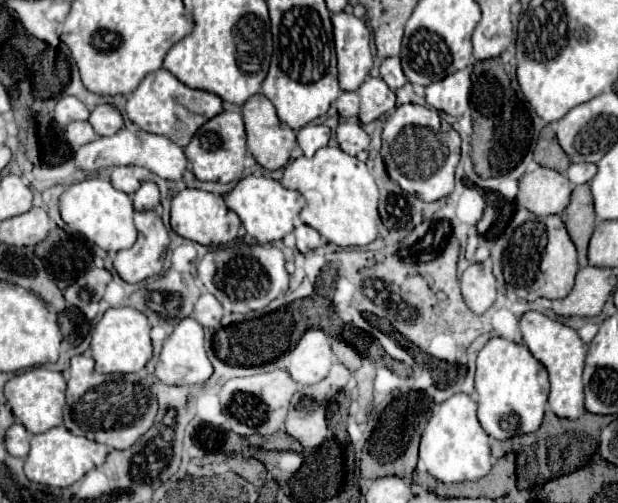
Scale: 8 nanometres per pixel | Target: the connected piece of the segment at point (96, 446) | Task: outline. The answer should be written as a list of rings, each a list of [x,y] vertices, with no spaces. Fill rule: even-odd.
[[[65,425],[53,427],[45,433],[31,437],[31,451],[25,461],[25,475],[31,481],[49,485],[49,487],[69,487],[77,483],[87,471],[99,467],[109,453],[109,447],[87,437],[73,435]]]

